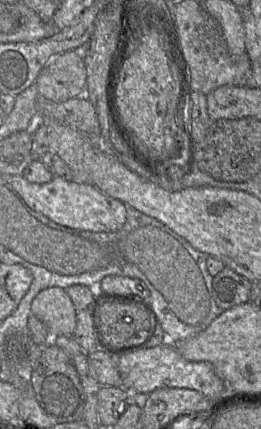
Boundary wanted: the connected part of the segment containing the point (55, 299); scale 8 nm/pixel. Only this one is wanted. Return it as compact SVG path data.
M49 287L41 290L32 301L31 313L45 324L50 332L50 340L52 336L73 336L76 328L77 310L75 309L74 304L65 289L60 287Z

